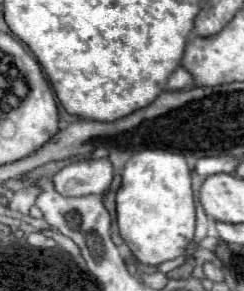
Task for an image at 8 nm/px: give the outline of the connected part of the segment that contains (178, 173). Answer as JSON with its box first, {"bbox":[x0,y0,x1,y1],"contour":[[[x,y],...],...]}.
{"bbox":[117,150,195,266],"contour":[[[141,150],[129,158],[121,178],[121,188],[117,190],[117,226],[135,260],[159,266],[183,256],[195,232],[195,202],[187,160],[167,150]]]}

